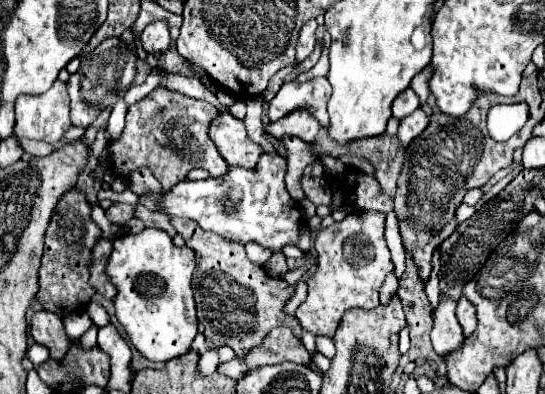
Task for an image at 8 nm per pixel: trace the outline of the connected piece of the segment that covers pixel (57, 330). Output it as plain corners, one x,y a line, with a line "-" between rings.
45,310
35,312
29,322
29,328
35,344
45,346
53,360
63,360
71,346
71,340
67,340
65,326
59,316

